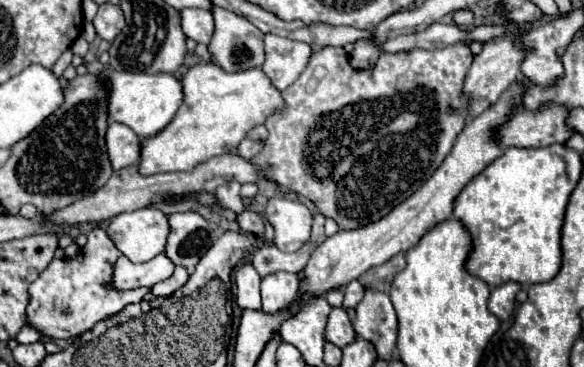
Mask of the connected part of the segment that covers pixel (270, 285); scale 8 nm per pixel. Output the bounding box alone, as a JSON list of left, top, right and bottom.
[262,273,298,313]

